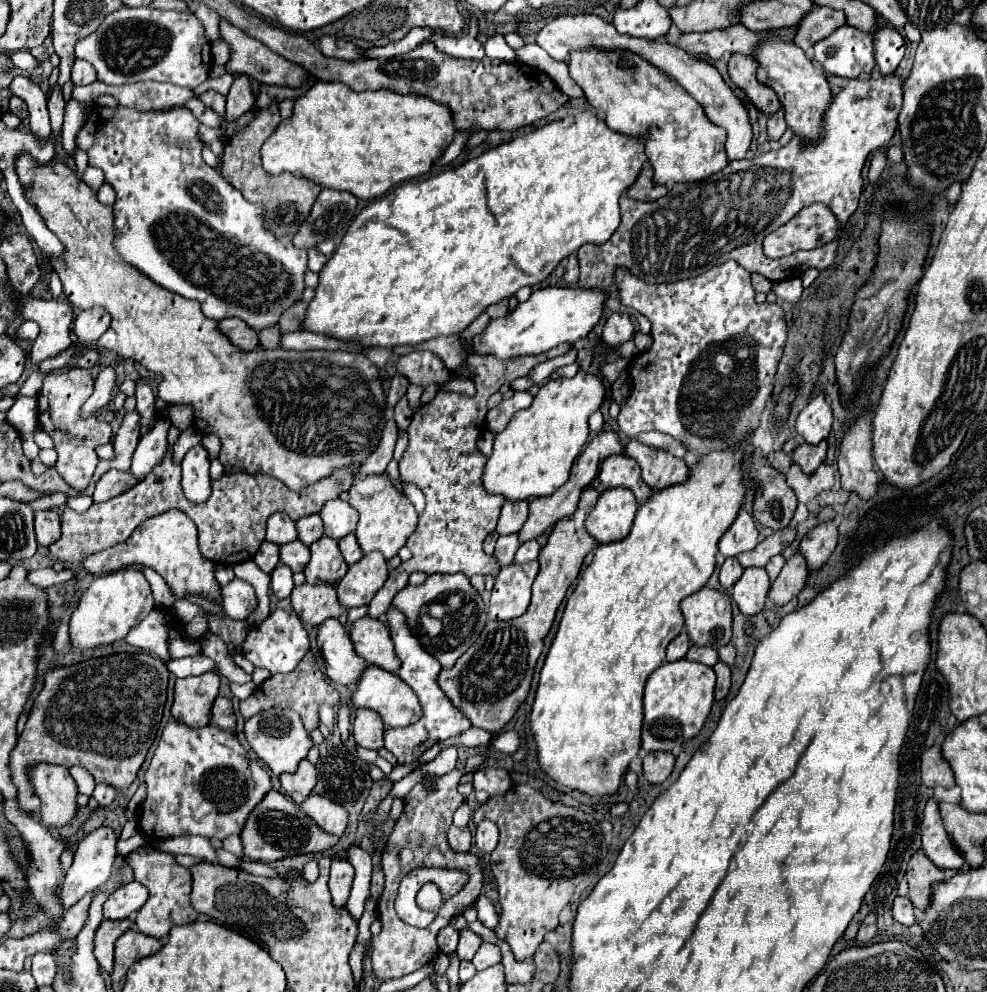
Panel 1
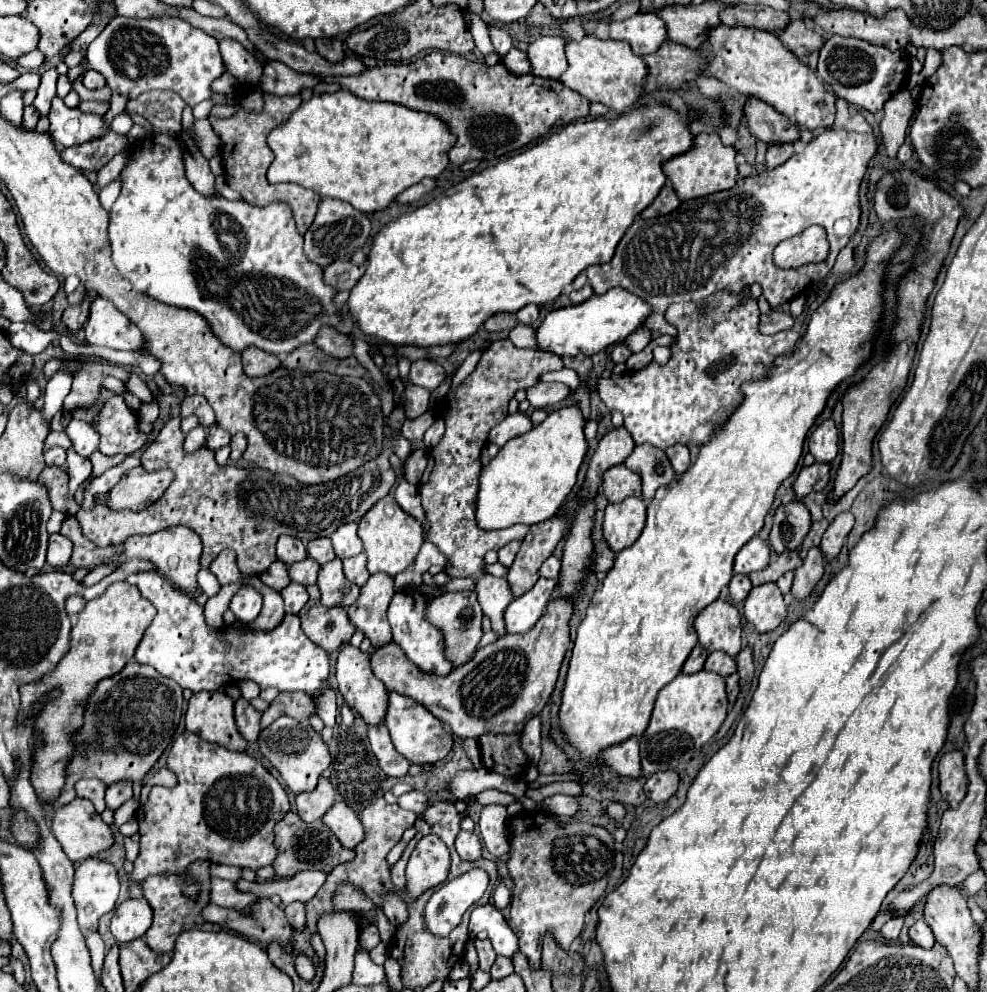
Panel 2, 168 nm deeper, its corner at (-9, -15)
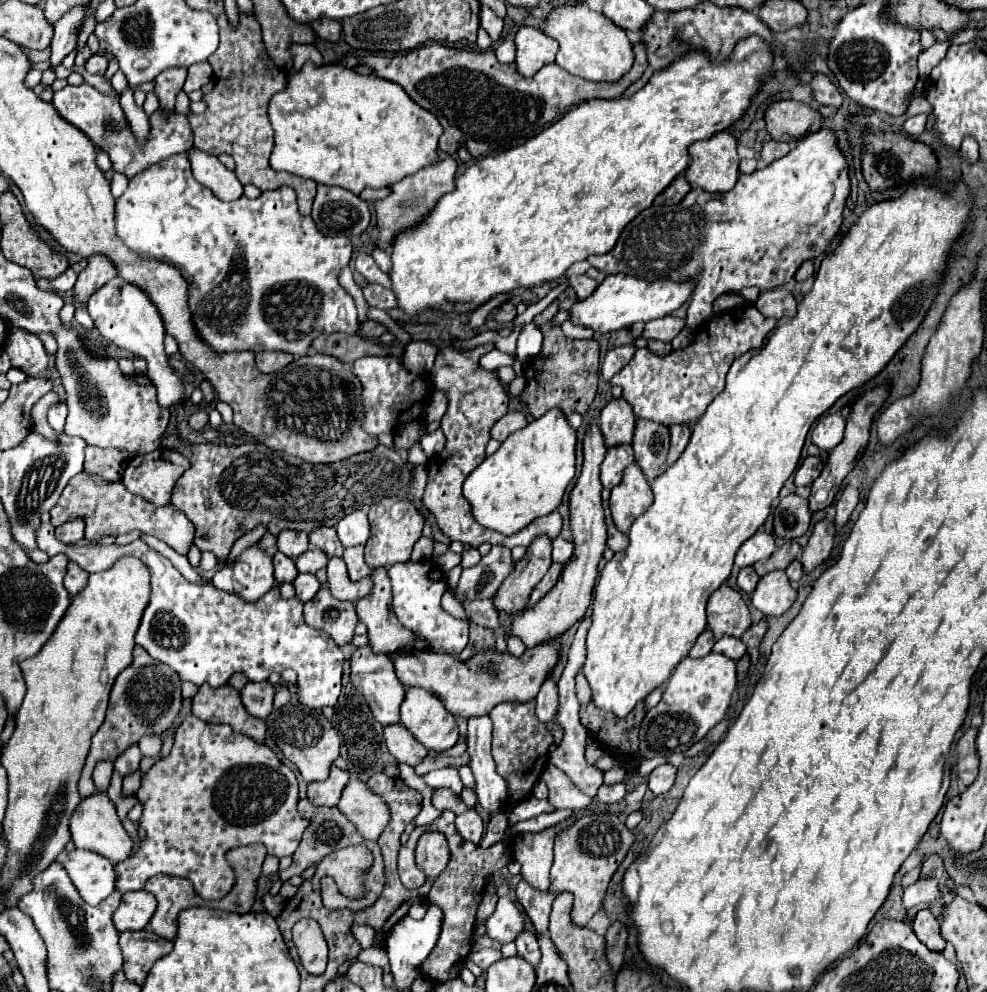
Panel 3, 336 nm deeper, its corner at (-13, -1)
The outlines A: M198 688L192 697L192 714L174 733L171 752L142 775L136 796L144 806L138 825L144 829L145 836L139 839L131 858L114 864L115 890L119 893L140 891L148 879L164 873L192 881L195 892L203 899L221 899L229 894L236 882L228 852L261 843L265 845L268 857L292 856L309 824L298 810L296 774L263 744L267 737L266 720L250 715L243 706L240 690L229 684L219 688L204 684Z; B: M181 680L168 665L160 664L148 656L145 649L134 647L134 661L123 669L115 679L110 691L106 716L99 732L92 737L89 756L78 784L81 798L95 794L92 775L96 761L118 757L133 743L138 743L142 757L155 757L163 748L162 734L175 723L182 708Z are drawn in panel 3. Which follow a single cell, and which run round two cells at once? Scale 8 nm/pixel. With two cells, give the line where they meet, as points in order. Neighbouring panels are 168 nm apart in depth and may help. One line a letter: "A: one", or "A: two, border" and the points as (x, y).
A: two, border (191, 714), (202, 720), (228, 724), (236, 732), (246, 734), (262, 744)
B: two, border (161, 735), (155, 732), (145, 734), (138, 742)

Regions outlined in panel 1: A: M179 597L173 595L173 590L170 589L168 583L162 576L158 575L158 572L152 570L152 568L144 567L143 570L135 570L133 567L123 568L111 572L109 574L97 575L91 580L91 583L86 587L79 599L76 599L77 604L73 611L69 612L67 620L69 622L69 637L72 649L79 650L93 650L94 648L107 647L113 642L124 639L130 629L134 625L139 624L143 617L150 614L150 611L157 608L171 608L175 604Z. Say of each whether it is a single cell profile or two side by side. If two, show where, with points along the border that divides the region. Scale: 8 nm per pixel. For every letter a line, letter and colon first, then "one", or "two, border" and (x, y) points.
A: two, border (141, 571), (149, 584), (155, 606)

